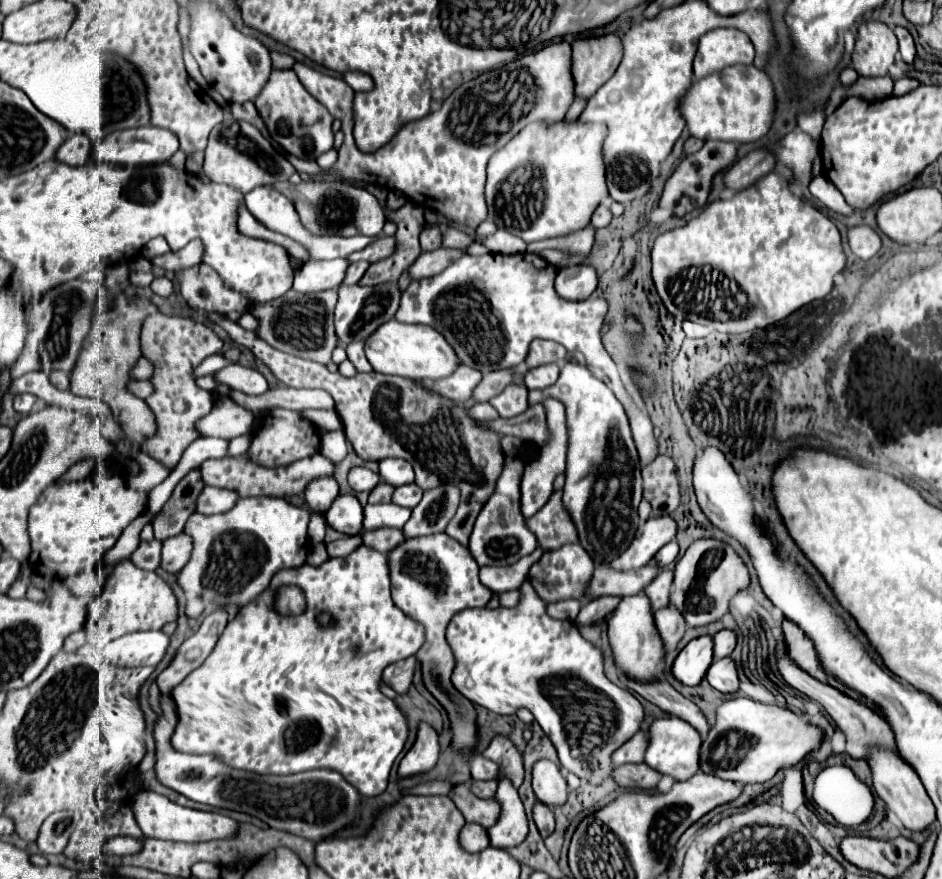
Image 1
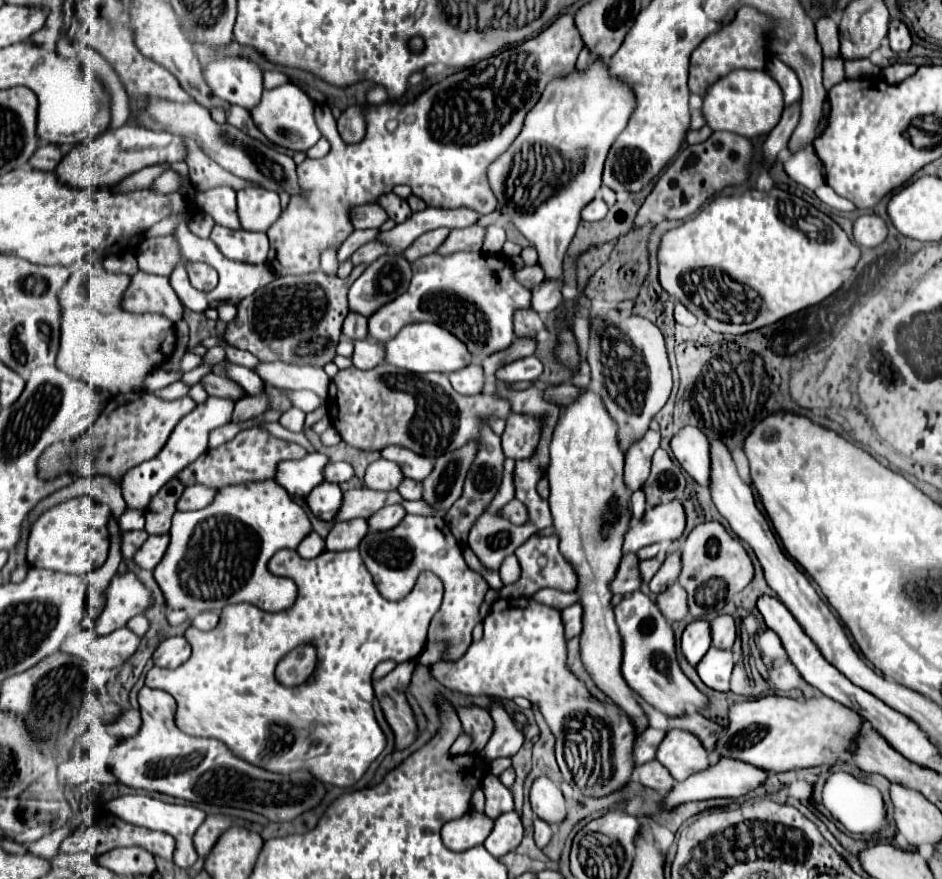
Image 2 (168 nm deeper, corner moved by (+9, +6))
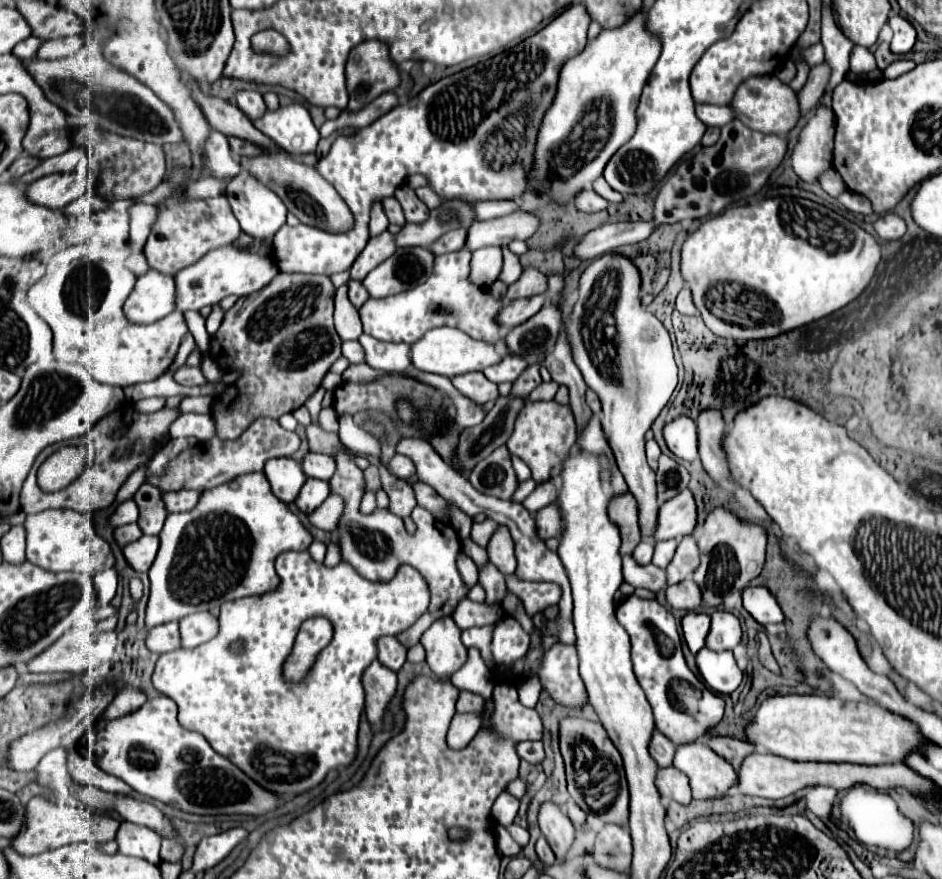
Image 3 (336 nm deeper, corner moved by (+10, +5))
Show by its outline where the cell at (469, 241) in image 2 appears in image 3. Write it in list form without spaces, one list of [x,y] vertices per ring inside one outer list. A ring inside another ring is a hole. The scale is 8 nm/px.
[[[516,211],[498,219],[488,219],[486,223],[472,223],[466,233],[466,249],[476,251],[486,245],[508,245],[514,239],[528,239],[538,227],[534,215]]]

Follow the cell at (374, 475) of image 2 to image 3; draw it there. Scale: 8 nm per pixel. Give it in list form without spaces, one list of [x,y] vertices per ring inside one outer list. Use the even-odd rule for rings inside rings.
[[[394,455],[388,463],[386,469],[396,477],[396,479],[408,479],[414,475],[414,463],[410,463],[410,459],[406,459],[404,455]]]

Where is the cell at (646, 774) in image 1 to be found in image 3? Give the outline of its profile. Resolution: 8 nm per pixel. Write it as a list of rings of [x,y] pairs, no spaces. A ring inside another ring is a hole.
[[[664,767],[664,769],[658,769],[658,775],[656,775],[656,787],[660,791],[660,797],[662,797],[662,803],[666,805],[668,801],[678,801],[682,805],[690,803],[692,801],[692,795],[690,795],[690,785],[686,781],[686,777],[676,771],[674,767]]]

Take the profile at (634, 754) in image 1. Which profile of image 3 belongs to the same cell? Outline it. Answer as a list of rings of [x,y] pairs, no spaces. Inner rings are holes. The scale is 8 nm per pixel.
[[[658,729],[654,731],[652,741],[650,741],[650,755],[652,755],[652,759],[658,763],[658,767],[668,767],[668,765],[672,765],[670,759],[674,757],[674,747],[676,747],[676,745],[674,745],[664,733],[660,733]]]

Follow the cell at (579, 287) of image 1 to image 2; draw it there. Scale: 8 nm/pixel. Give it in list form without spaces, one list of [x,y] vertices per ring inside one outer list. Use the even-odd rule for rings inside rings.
[[[543,280],[535,290],[533,290],[533,298],[531,298],[531,308],[539,314],[547,312],[555,312],[557,306],[561,304],[563,296],[561,296],[561,286],[563,282],[561,280],[555,280],[555,282],[549,282],[549,280]]]

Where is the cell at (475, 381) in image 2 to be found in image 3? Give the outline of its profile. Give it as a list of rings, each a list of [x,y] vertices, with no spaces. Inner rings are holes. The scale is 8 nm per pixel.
[[[464,373],[464,375],[452,377],[450,381],[462,395],[470,397],[472,401],[476,401],[480,405],[498,397],[498,387],[494,383],[490,383],[484,377],[484,373]]]

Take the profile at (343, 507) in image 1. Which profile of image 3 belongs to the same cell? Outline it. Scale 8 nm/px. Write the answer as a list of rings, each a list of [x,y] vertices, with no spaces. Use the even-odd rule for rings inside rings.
[[[308,479],[308,483],[302,487],[302,491],[298,493],[296,505],[302,513],[310,515],[314,513],[330,495],[330,485],[326,481],[318,481],[318,479]]]

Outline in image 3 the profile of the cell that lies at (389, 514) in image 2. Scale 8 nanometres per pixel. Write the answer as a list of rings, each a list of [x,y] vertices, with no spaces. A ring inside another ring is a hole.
[[[380,467],[380,479],[382,479],[382,489],[388,493],[390,497],[390,505],[388,511],[408,519],[412,509],[416,507],[416,499],[414,499],[414,491],[410,491],[410,483],[402,481],[402,479],[394,479],[384,467]]]

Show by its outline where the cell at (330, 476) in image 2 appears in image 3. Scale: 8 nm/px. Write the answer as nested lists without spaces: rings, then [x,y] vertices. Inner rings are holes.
[[[308,453],[302,461],[302,469],[306,471],[308,477],[330,481],[334,471],[336,471],[336,461],[334,461],[334,457],[328,457],[328,455]]]

